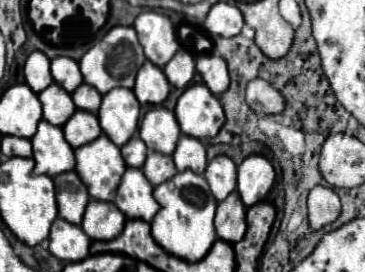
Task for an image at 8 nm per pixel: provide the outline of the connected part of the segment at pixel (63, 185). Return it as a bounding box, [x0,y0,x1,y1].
[54,170,90,224]

